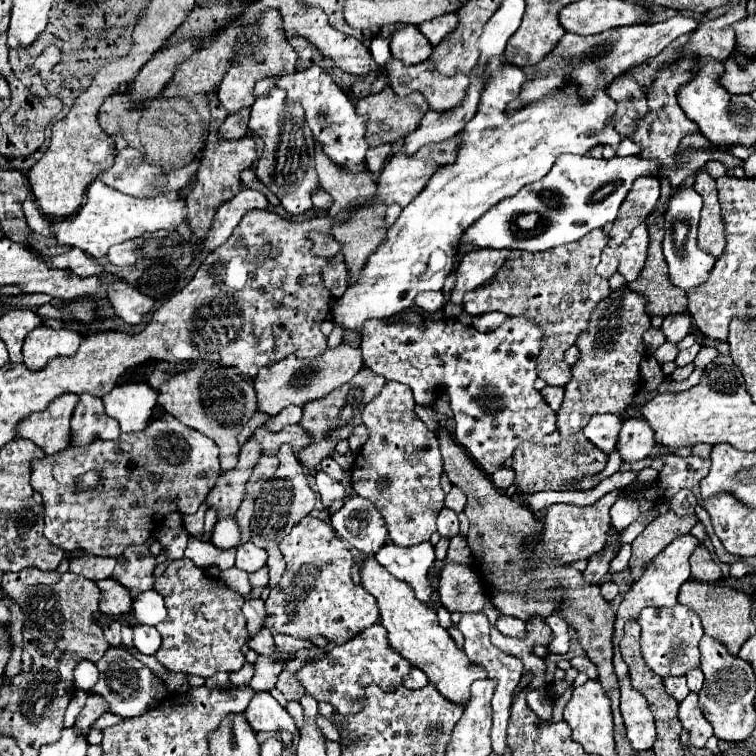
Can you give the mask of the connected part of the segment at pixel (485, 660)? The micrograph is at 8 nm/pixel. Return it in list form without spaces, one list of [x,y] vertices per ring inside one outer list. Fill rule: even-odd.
[[[466,613],[462,615],[460,623],[458,623],[458,629],[462,631],[464,635],[464,653],[468,655],[468,659],[476,665],[482,665],[486,671],[488,671],[488,677],[490,679],[496,679],[498,685],[496,685],[496,691],[494,691],[494,699],[492,699],[492,709],[494,709],[494,725],[492,725],[492,749],[496,755],[504,755],[506,751],[506,727],[508,727],[508,719],[510,719],[510,705],[512,705],[512,695],[514,695],[514,689],[518,687],[520,683],[520,677],[522,677],[522,663],[512,657],[512,655],[506,655],[502,653],[500,649],[496,649],[492,643],[490,643],[490,637],[488,637],[488,631],[490,631],[490,621],[484,613]]]

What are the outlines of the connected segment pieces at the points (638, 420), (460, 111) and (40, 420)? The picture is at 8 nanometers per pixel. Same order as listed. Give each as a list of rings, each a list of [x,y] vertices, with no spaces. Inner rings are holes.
[[[628,417],[622,423],[618,437],[618,449],[622,461],[646,459],[650,455],[652,445],[654,445],[654,433],[644,417]]]
[[[484,77],[472,79],[470,89],[468,89],[468,97],[456,109],[444,111],[444,113],[428,111],[422,117],[418,129],[412,131],[404,139],[406,155],[416,153],[420,147],[424,147],[428,143],[440,143],[440,141],[446,141],[446,139],[454,137],[456,133],[460,133],[460,129],[464,129],[464,125],[476,115],[476,105],[480,101],[480,97],[478,97],[480,95],[480,85],[484,85]]]
[[[64,393],[56,397],[46,411],[26,417],[18,425],[18,437],[32,439],[48,455],[60,453],[70,447],[70,419],[78,403],[78,395]]]

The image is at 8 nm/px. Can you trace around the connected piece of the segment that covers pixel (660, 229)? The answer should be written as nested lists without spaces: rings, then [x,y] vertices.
[[[660,215],[654,223],[648,223],[650,247],[644,269],[636,281],[630,283],[632,291],[640,291],[648,299],[648,315],[670,315],[686,311],[686,293],[670,283],[668,265],[662,255],[664,237],[664,217]]]

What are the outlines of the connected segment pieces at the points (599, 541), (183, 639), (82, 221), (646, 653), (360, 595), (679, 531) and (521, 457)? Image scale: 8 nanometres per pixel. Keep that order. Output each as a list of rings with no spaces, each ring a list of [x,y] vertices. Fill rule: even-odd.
[[[616,491],[604,495],[594,505],[578,507],[578,505],[550,505],[544,515],[544,531],[540,533],[540,539],[530,545],[534,557],[528,561],[532,567],[544,565],[544,563],[574,563],[580,559],[590,559],[594,553],[598,553],[604,547],[604,533],[610,525],[610,507],[616,503]]]
[[[188,557],[176,559],[168,565],[168,569],[156,579],[154,589],[166,599],[166,607],[168,607],[168,617],[156,625],[158,633],[162,635],[162,645],[156,651],[156,659],[174,673],[192,673],[192,675],[200,675],[200,677],[212,677],[218,671],[238,671],[244,663],[246,657],[240,651],[242,645],[246,645],[248,641],[248,633],[246,633],[246,619],[242,615],[242,605],[244,605],[244,597],[234,593],[232,589],[228,589],[222,579],[218,577],[210,577],[204,573],[204,569],[196,567]]]
[[[96,179],[88,189],[88,199],[86,199],[84,207],[68,219],[50,221],[50,229],[52,229],[58,245],[78,247],[86,255],[98,259],[98,257],[104,257],[112,245],[142,237],[142,233],[146,233],[146,231],[158,231],[158,229],[174,231],[176,225],[184,217],[186,217],[186,203],[182,197],[176,201],[170,201],[164,195],[138,199],[138,197],[120,193],[116,189],[110,189],[104,181]]]
[[[676,605],[672,609],[648,607],[640,613],[638,623],[642,627],[642,635],[640,635],[642,657],[656,675],[660,675],[662,679],[670,675],[684,675],[688,669],[700,665],[698,643],[704,633],[702,633],[700,617],[694,615],[692,609],[684,605]]]
[[[310,515],[304,517],[282,539],[280,551],[286,559],[286,569],[280,583],[266,599],[264,629],[298,639],[324,637],[334,645],[344,645],[360,631],[378,623],[378,605],[362,585],[352,583],[350,569],[354,565],[354,557],[346,543],[336,537],[330,523]]]
[[[672,511],[656,517],[652,523],[648,523],[646,529],[632,541],[632,557],[630,557],[630,563],[628,563],[628,569],[630,569],[628,585],[636,583],[642,577],[644,569],[648,567],[648,563],[666,545],[670,545],[674,537],[690,533],[694,523],[698,523],[696,515],[682,515],[682,517],[678,517]]]
[[[554,431],[546,435],[540,443],[524,441],[520,447],[516,447],[512,459],[514,459],[512,469],[516,471],[518,489],[546,491],[546,489],[558,489],[562,485],[568,485],[584,475],[600,473],[606,467],[608,455],[596,445],[592,445],[592,441],[588,441],[582,431],[578,431],[576,435],[566,435],[566,437]]]

